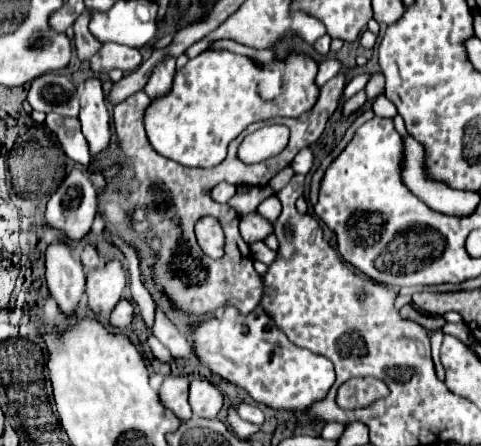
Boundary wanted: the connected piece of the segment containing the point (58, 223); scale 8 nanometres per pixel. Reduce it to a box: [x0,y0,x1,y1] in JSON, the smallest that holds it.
[45,168,97,242]

